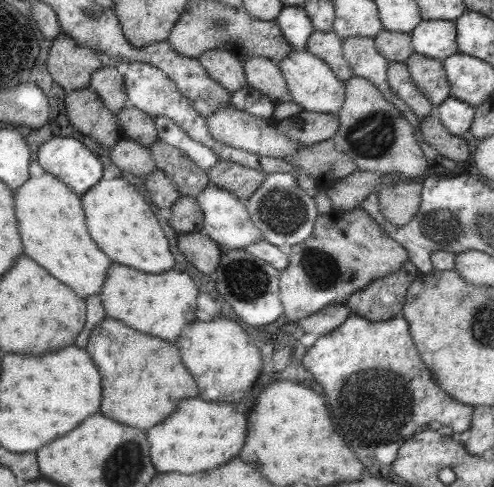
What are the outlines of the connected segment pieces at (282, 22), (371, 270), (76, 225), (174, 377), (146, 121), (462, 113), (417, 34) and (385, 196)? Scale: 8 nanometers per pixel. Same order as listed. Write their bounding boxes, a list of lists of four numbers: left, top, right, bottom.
[[274,5,314,51],[278,207,407,320],[13,173,109,298],[87,320,197,430],[115,106,158,147],[434,97,474,137],[410,20,457,61],[377,180,420,226]]

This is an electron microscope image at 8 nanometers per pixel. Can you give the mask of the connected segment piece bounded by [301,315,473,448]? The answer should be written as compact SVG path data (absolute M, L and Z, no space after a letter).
M351 315L335 330L319 336L301 362L305 370L309 370L317 380L317 384L325 390L333 430L337 430L337 434L349 448L377 446L389 442L401 444L411 438L417 426L427 422L431 422L431 426L449 427L455 435L469 430L473 407L451 400L450 396L433 384L429 370L423 366L421 358L415 352L415 346L407 332L407 322L400 315L379 322Z

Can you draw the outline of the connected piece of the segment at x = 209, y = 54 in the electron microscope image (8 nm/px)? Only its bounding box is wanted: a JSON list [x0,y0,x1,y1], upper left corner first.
[196,49,246,94]

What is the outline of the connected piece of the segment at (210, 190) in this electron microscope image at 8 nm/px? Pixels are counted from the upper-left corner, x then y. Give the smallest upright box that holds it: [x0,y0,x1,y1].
[195,183,261,250]

